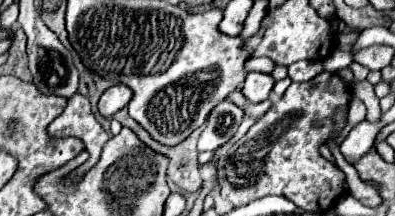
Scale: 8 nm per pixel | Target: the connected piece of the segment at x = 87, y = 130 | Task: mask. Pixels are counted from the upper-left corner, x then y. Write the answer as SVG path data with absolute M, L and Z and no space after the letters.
M74 93L68 99L68 105L64 107L64 111L48 125L48 135L56 137L56 139L78 137L78 139L82 139L86 151L90 153L90 159L84 165L80 165L68 177L64 177L62 183L66 187L76 187L80 183L84 173L96 165L96 161L100 159L100 153L102 153L102 147L108 141L108 133L102 129L102 125L94 119L94 115L90 111L88 97L84 97L80 93Z

